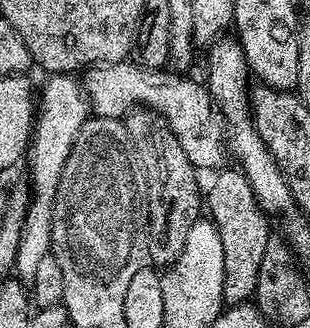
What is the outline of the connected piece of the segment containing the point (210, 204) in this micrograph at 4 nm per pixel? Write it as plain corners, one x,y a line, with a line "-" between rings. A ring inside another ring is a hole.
223,167
214,174
211,186
205,189
205,209
209,219
221,235
221,251
225,251
224,306
242,305
250,302
257,287
257,271
261,271
261,258
269,240
267,234
268,214
257,203
249,179
238,167

